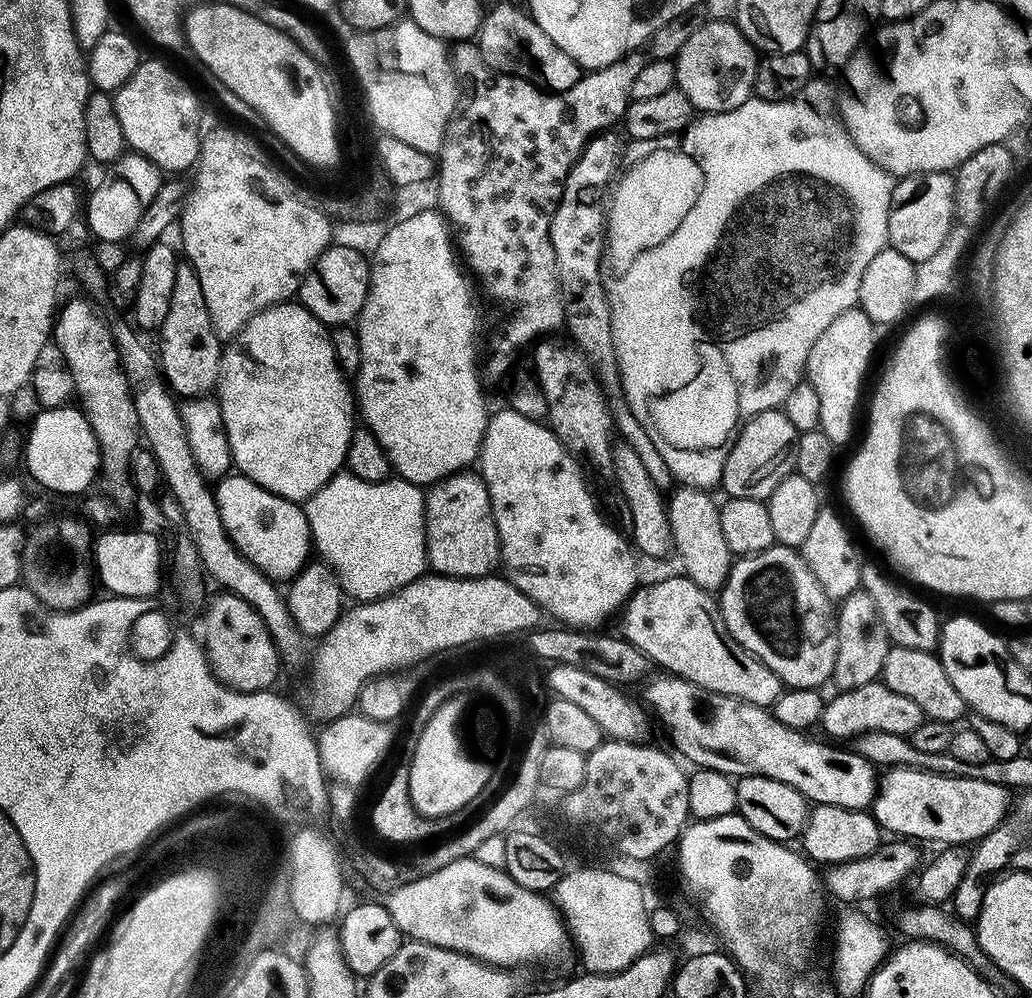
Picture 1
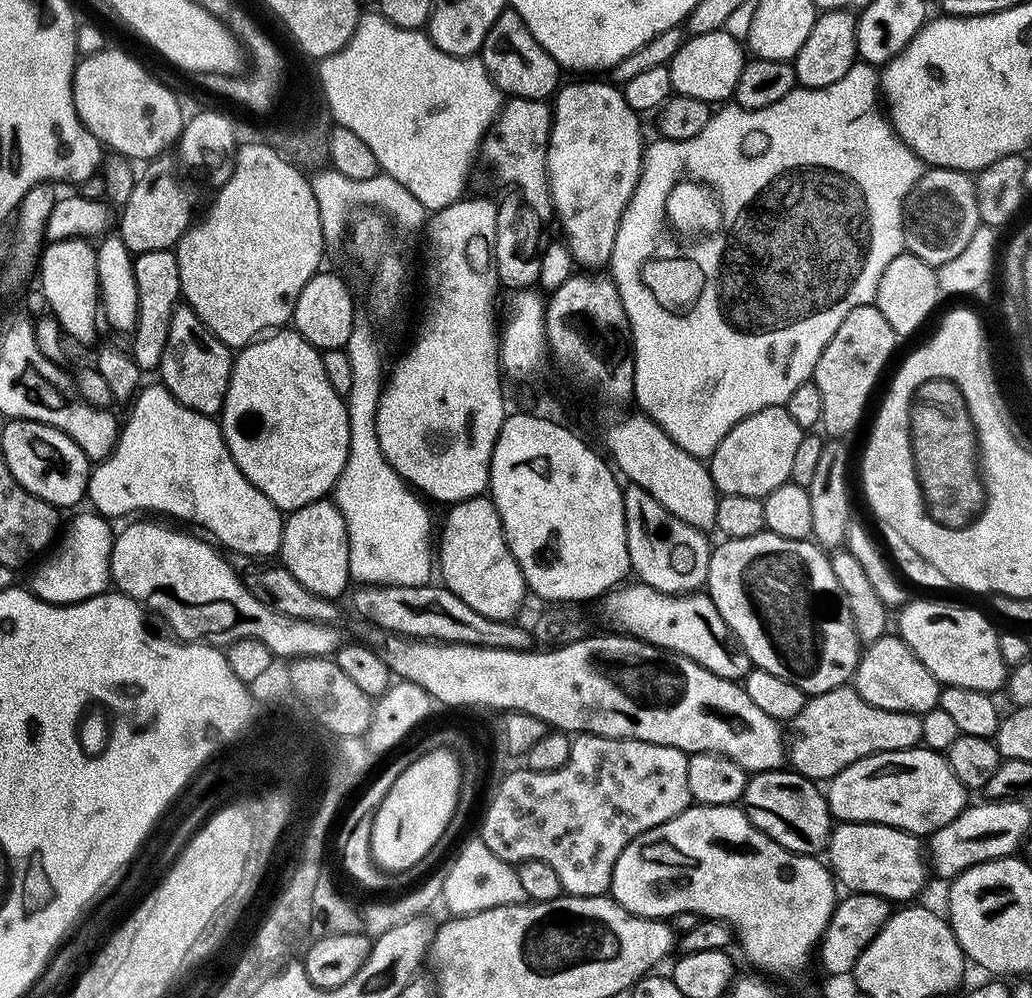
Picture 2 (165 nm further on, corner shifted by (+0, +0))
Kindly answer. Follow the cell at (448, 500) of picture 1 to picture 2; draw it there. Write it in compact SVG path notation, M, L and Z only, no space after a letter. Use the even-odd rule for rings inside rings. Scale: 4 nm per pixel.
M491 495L459 500L445 512L448 513L440 528L440 548L438 544L438 576L443 587L458 594L470 610L486 614L486 618L512 620L524 604L526 585L514 554L510 554L502 518Z

